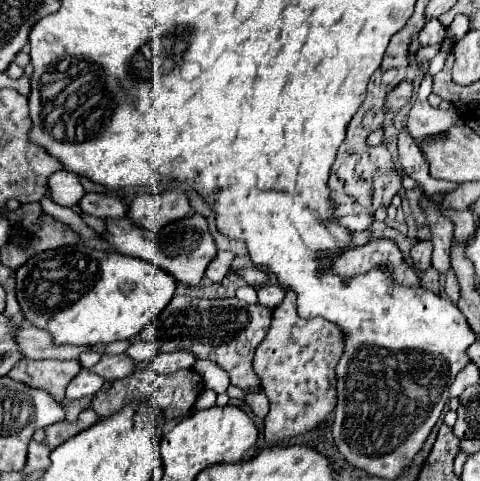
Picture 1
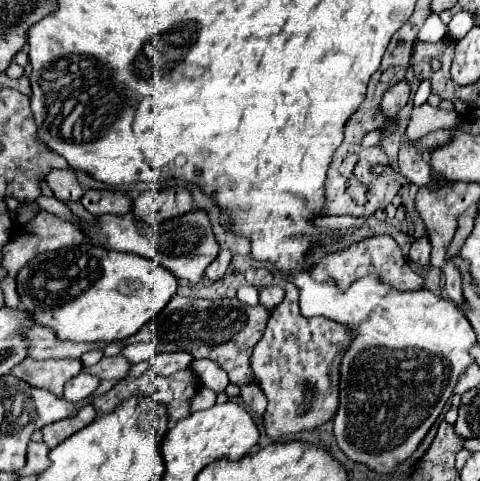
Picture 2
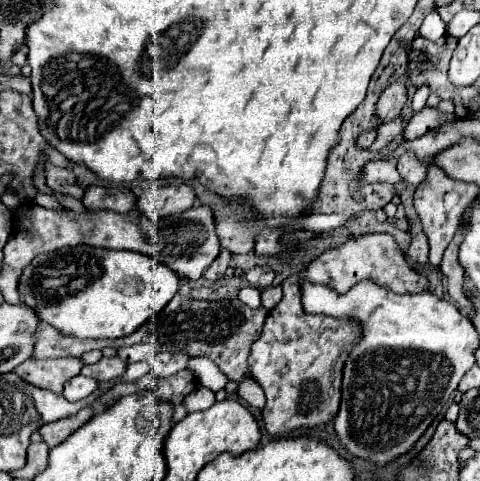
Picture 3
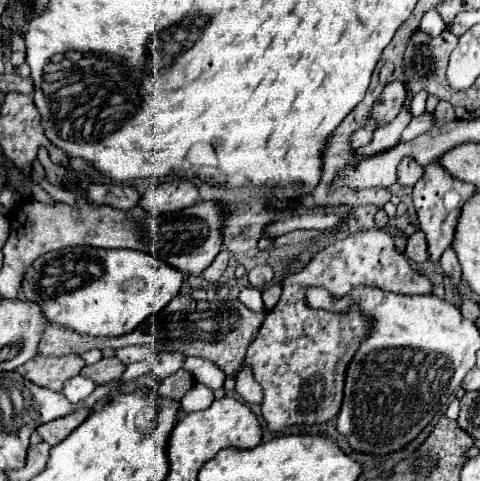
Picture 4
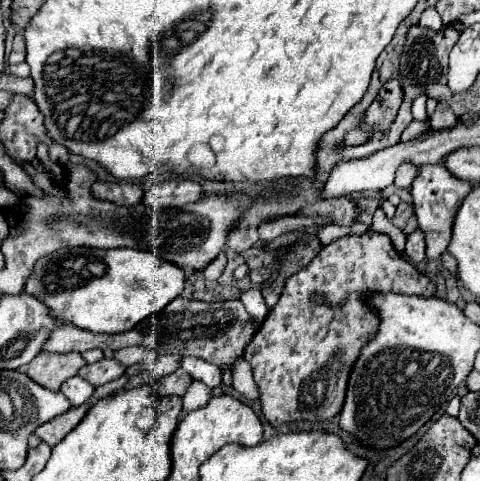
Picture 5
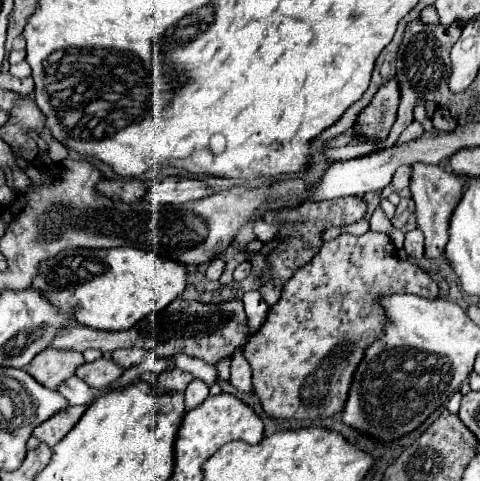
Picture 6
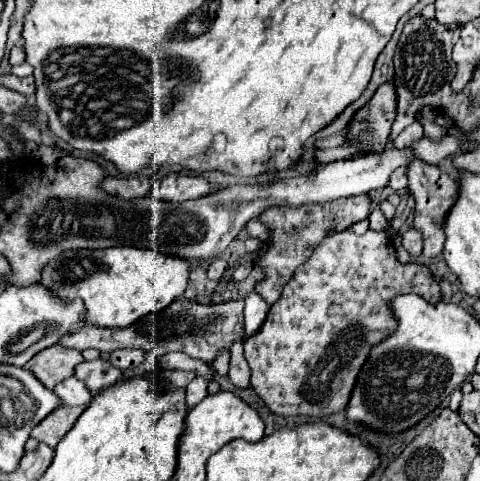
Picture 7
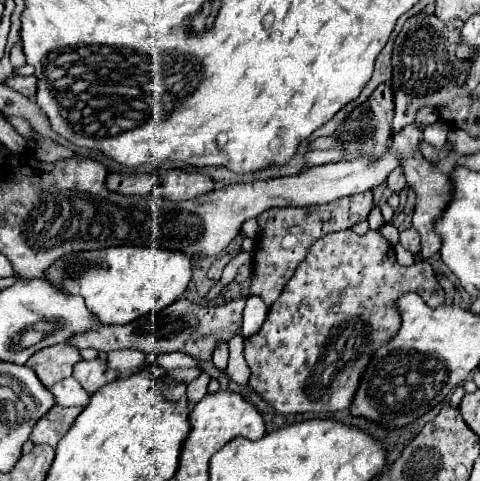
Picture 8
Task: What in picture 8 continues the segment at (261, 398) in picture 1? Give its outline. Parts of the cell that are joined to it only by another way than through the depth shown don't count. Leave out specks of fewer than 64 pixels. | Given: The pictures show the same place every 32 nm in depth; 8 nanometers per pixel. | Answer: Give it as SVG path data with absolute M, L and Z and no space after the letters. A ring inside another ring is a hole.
M234 336L230 342L230 360L228 360L228 376L232 382L246 386L248 378L250 378L250 368L242 356L242 348L244 348L244 338L242 336Z

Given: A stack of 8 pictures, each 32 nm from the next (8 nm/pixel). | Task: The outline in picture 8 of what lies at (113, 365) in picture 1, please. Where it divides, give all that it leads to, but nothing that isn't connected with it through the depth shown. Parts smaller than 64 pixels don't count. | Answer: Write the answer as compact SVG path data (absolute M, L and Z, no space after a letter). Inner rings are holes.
M100 358L90 360L90 362L82 360L82 362L78 362L78 364L74 366L74 378L76 378L76 380L84 386L84 390L90 392L90 394L94 394L98 388L110 384L110 382L116 380L118 376L120 376L120 372L108 368L108 364L106 364L104 360L100 360Z

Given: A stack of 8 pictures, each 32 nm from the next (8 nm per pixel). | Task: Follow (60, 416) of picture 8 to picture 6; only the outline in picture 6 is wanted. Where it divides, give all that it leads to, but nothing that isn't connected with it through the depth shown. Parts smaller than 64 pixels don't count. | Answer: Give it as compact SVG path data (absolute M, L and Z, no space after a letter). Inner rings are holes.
M70 406L70 408L62 410L62 412L58 412L50 420L46 420L38 428L34 428L34 436L40 442L46 442L52 448L54 444L58 444L76 426L76 422L82 418L86 408L88 406Z

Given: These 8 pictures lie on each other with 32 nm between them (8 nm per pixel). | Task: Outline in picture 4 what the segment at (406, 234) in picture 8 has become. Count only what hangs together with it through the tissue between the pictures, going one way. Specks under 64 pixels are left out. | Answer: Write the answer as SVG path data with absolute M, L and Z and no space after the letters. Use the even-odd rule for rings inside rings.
M414 232L414 234L410 236L404 254L406 254L406 258L410 258L412 262L426 262L426 260L428 260L428 244L426 244L424 232Z

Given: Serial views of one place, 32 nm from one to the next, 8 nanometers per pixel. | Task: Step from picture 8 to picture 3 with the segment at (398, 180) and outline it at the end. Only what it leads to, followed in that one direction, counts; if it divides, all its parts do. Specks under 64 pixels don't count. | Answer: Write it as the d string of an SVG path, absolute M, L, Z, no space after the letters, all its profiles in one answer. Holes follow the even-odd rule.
M404 152L398 160L398 172L406 184L418 186L422 184L424 176L428 174L428 164L424 164L420 158L416 158L414 152Z

